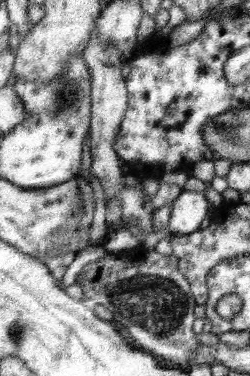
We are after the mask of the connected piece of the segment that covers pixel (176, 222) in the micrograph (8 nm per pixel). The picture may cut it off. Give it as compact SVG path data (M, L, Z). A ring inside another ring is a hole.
M183 189L181 195L173 200L168 224L170 235L189 235L199 231L203 219L208 217L207 205L204 193Z

